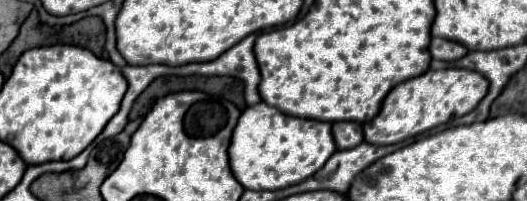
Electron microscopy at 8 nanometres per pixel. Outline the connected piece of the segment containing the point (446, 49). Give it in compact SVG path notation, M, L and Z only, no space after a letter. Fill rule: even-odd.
M434 37L430 43L430 53L434 59L440 59L440 61L456 61L458 57L464 57L468 53L468 49L454 41Z

